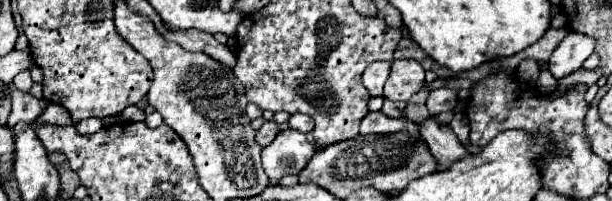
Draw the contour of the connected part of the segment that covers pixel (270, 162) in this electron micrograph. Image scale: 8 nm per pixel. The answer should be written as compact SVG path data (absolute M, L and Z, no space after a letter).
M294 129L280 131L276 139L262 149L262 163L270 183L278 185L284 175L298 175L314 153L316 147L306 139L304 133Z

